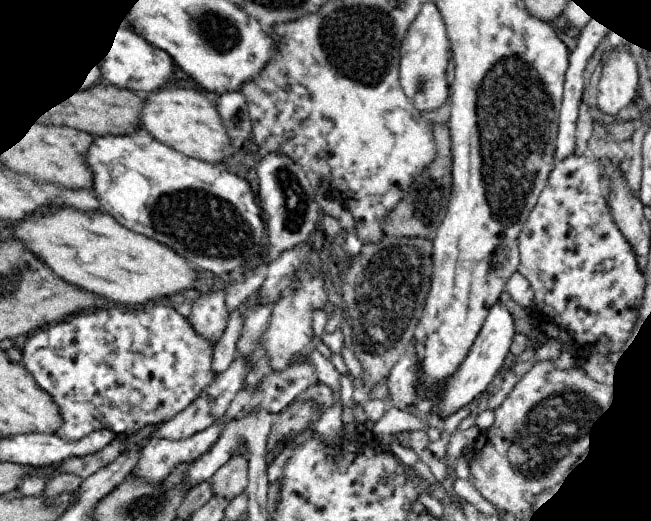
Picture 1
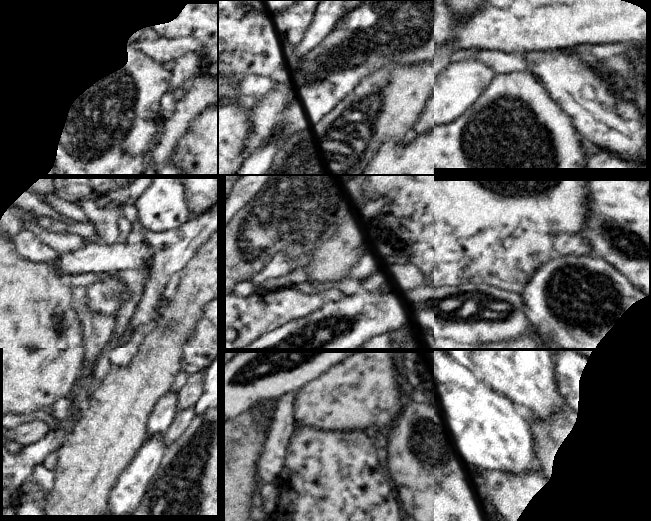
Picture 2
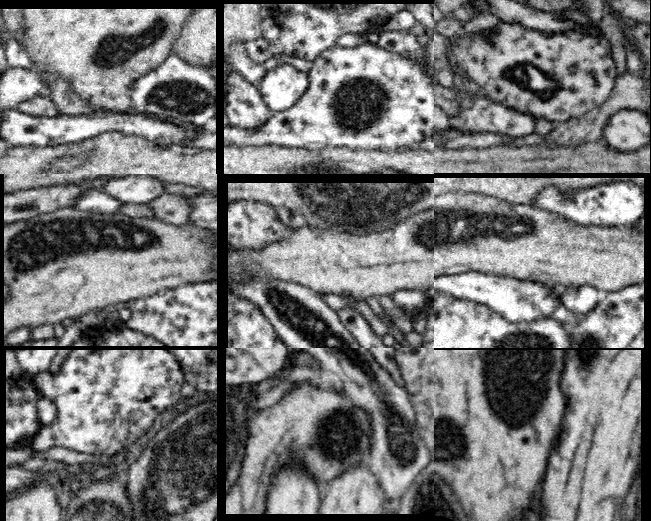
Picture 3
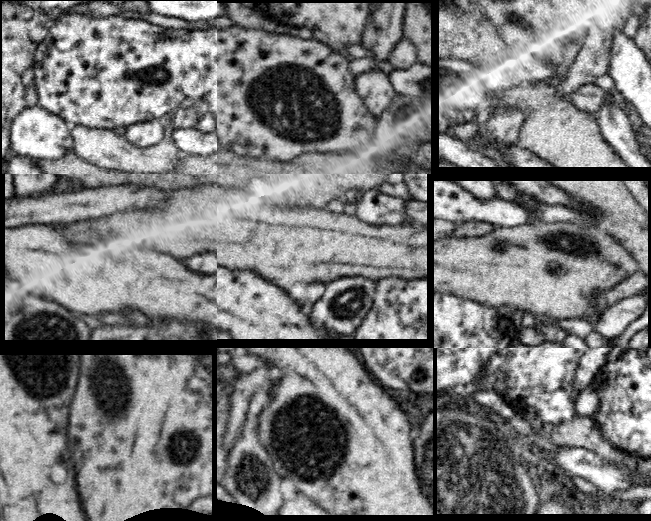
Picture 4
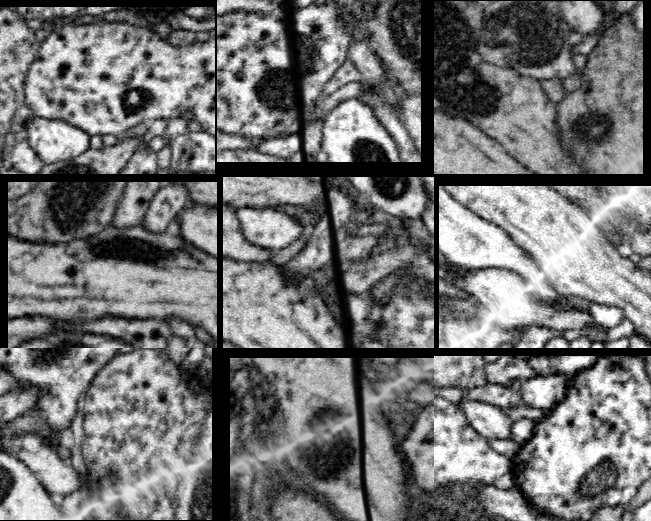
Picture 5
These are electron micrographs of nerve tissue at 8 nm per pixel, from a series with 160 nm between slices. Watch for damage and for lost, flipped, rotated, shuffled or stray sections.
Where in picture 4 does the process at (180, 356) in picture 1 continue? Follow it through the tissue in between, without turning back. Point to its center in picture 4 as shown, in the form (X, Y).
(536, 369)

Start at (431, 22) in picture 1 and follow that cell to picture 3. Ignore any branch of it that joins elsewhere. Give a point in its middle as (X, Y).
(519, 301)

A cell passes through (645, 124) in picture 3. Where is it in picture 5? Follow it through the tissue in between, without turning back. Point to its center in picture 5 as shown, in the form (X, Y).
(53, 140)

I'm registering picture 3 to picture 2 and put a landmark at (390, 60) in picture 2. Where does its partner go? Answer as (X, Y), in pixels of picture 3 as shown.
(526, 218)

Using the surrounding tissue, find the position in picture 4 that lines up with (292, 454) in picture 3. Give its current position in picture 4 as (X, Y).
(359, 459)

